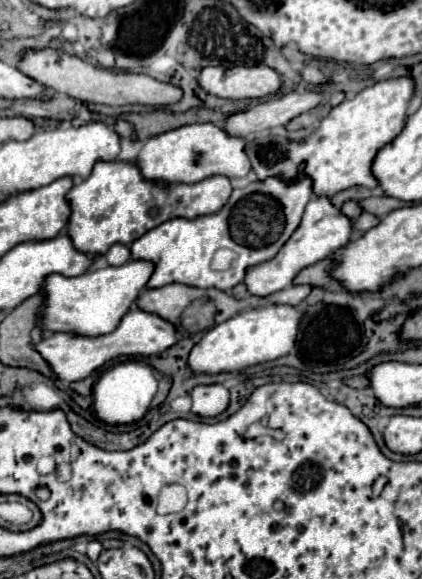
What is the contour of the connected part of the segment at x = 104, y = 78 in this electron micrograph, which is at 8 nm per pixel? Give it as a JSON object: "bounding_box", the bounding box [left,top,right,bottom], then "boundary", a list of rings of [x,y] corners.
{"bounding_box":[18,48,182,106],"boundary":[[[28,48],[22,52],[18,60],[18,70],[22,70],[26,76],[34,78],[36,82],[54,88],[60,94],[68,94],[82,102],[96,102],[96,104],[110,104],[110,106],[122,106],[122,104],[146,104],[146,106],[164,106],[180,100],[182,90],[172,84],[158,82],[146,74],[130,74],[130,72],[112,72],[106,68],[92,66],[90,62],[66,54],[62,50],[52,48]]]}

